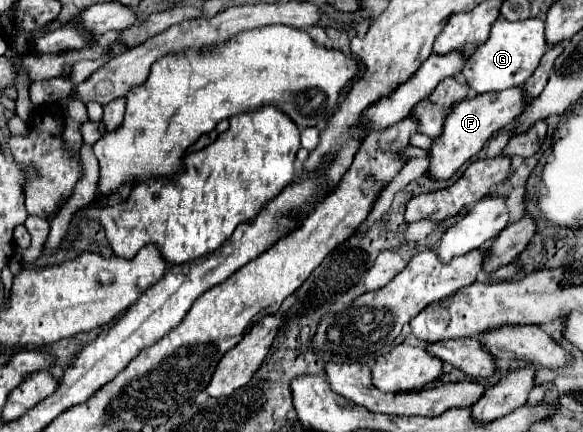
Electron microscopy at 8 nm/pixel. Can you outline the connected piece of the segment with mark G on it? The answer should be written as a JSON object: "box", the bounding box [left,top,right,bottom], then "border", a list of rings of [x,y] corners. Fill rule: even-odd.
{"box":[463,17,547,95],"border":[[[499,17],[491,25],[491,35],[485,45],[481,45],[471,59],[467,59],[463,67],[463,77],[467,87],[481,95],[489,91],[503,91],[509,87],[523,85],[531,73],[537,69],[543,53],[547,51],[545,41],[545,19],[523,19],[523,21],[507,21]]]}

